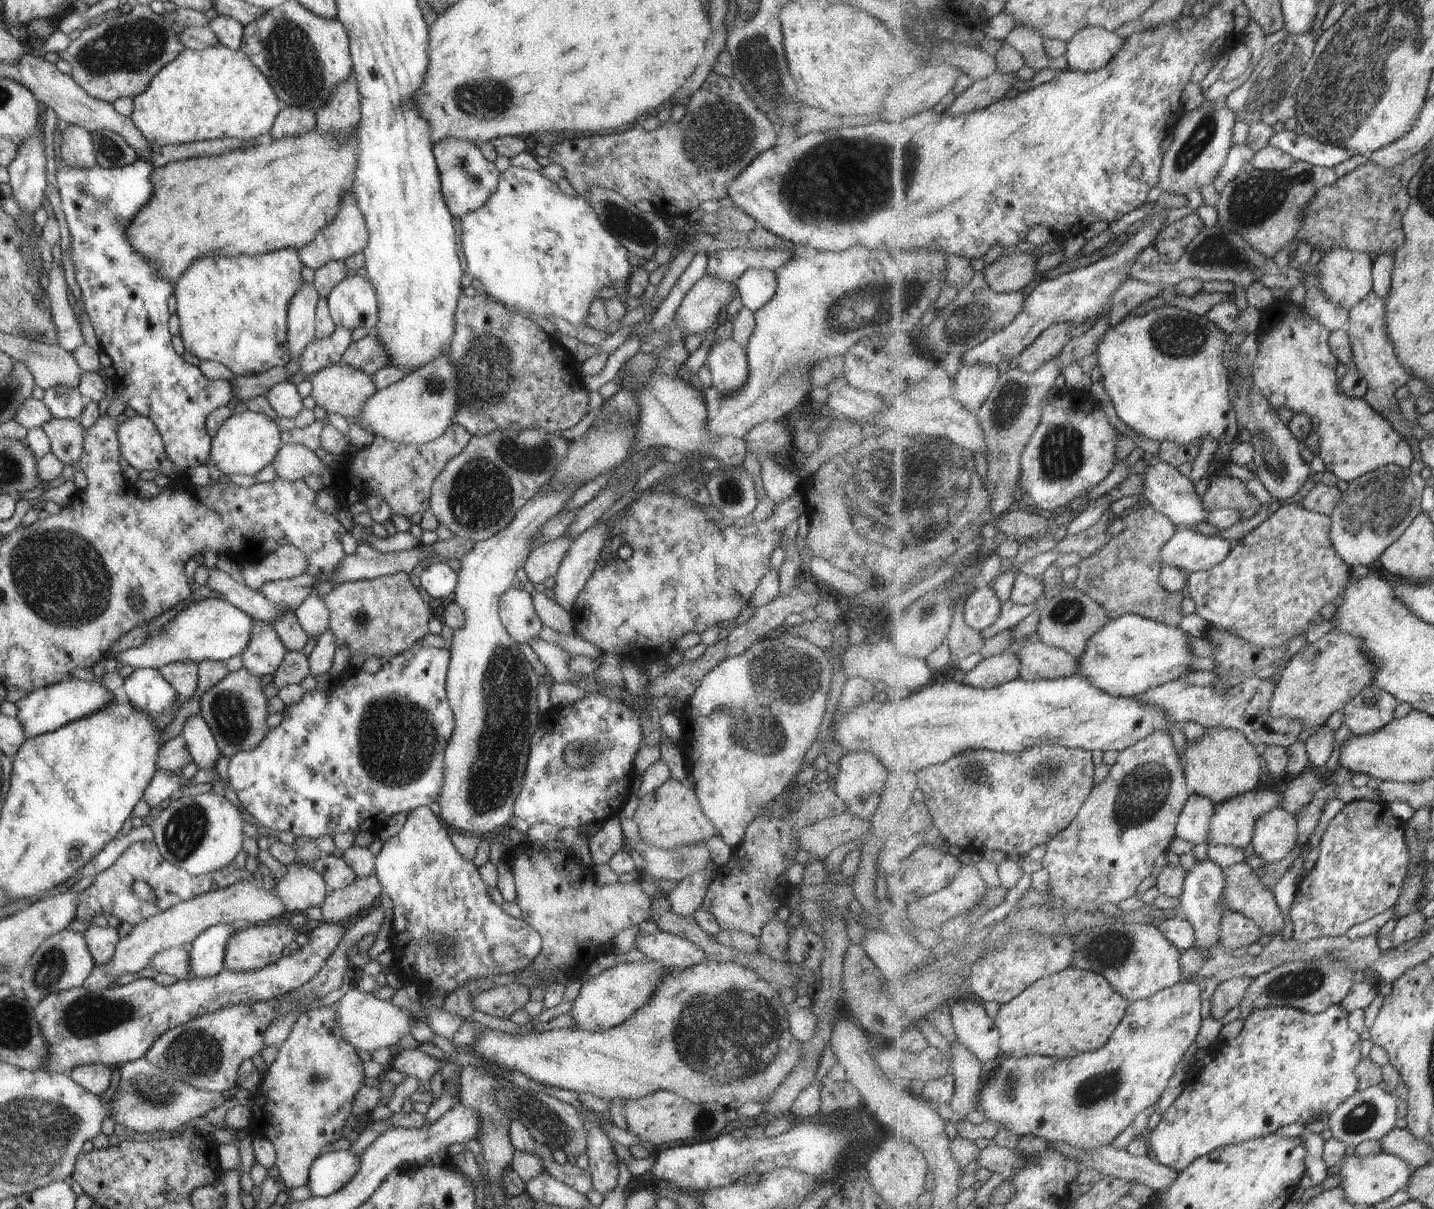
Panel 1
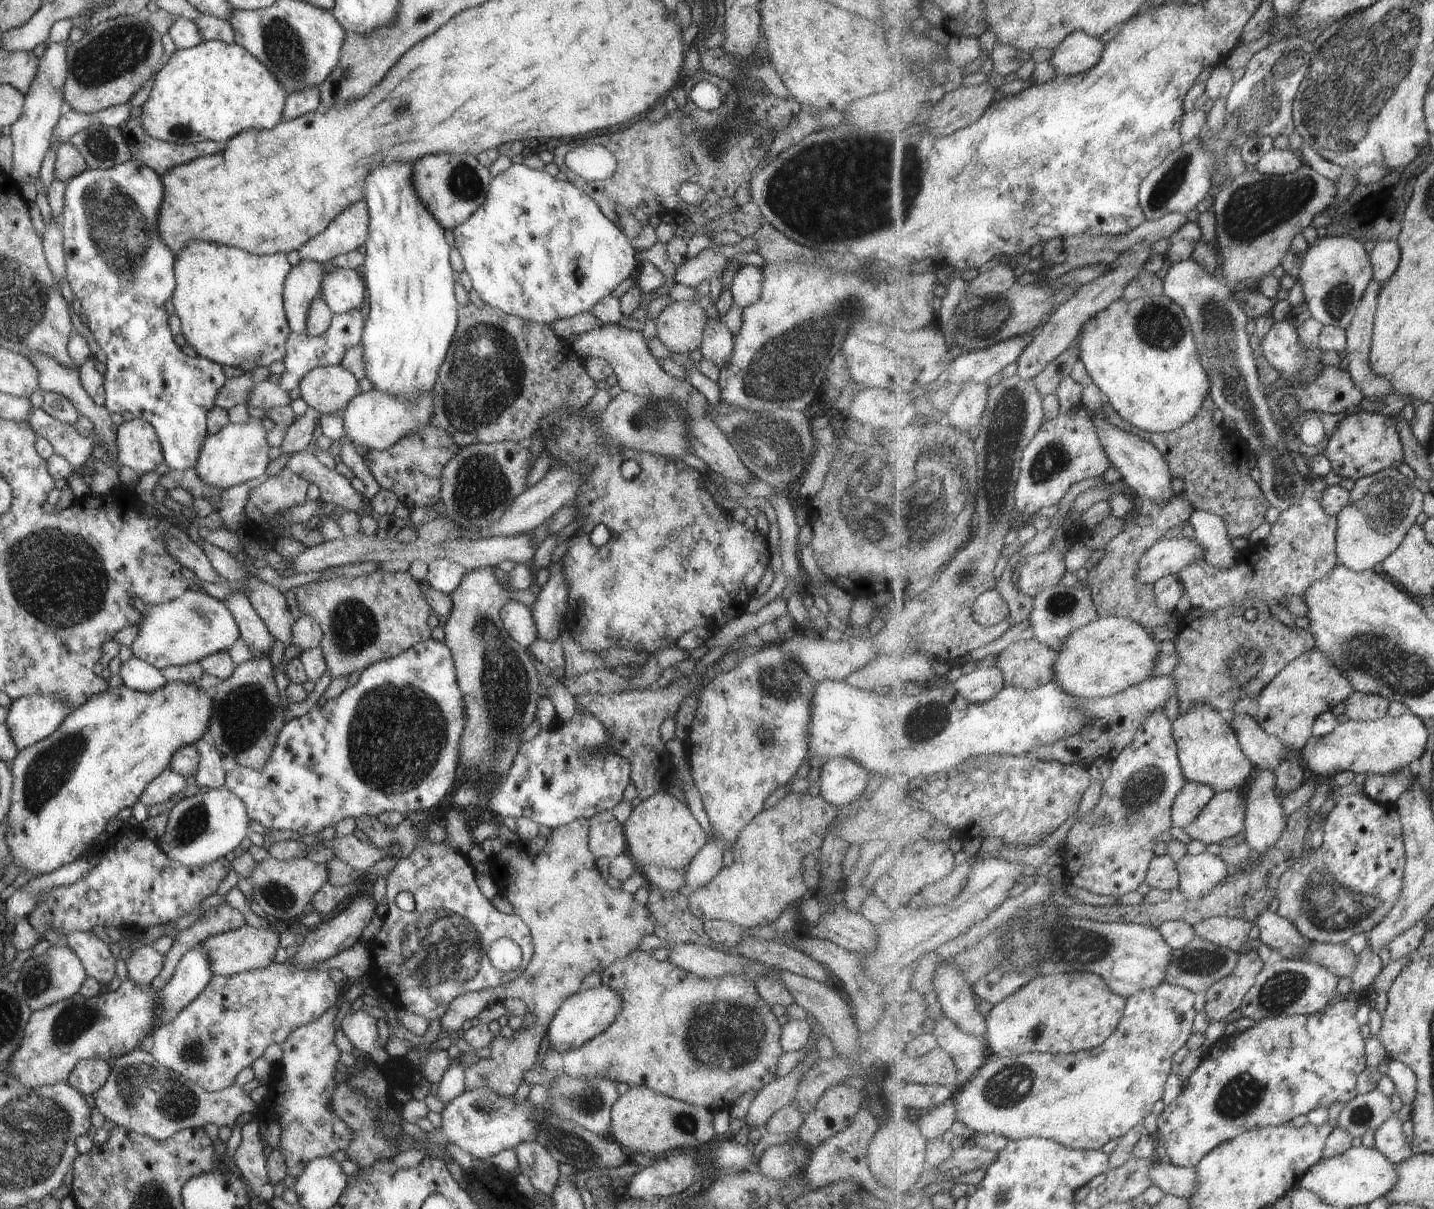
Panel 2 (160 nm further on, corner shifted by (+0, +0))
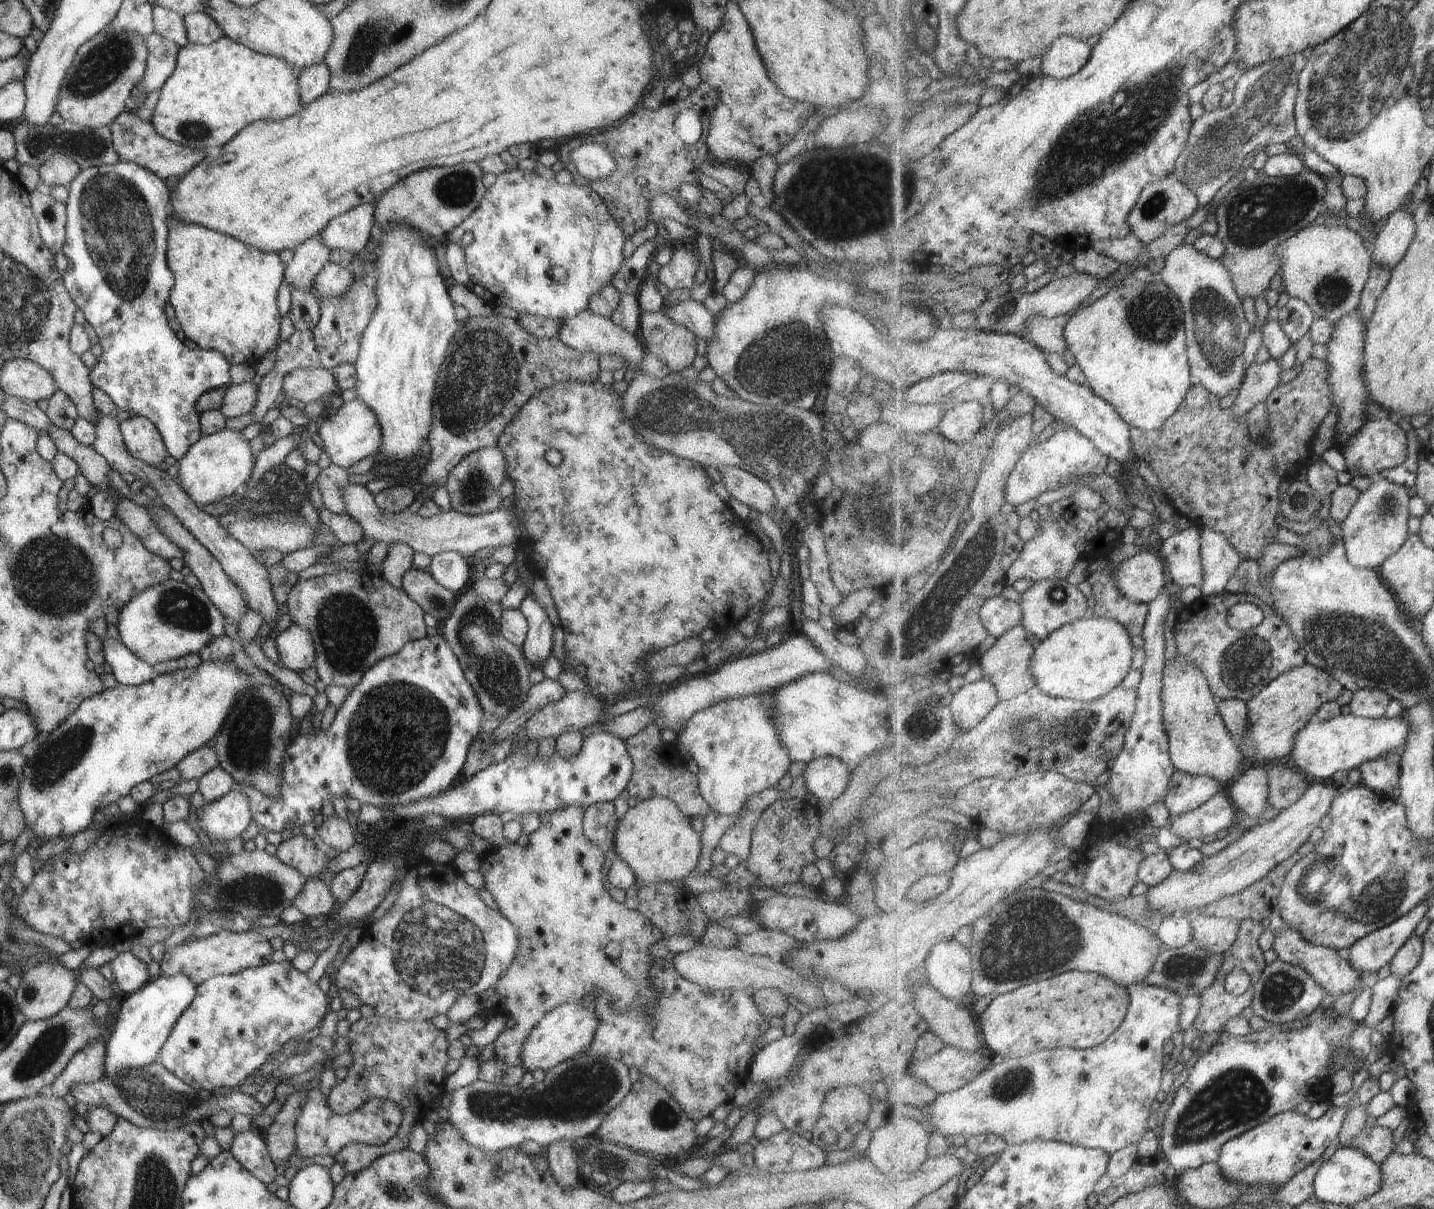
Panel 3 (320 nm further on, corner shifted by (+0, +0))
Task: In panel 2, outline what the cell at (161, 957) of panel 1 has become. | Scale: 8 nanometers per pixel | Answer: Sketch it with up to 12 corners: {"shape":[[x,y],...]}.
{"shape":[[149,945],[125,960],[126,977],[147,986],[162,967],[164,954]]}

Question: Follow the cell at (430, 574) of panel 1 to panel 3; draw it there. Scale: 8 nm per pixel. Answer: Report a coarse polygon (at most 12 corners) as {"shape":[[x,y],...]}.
{"shape":[[455,551],[430,557],[427,570],[459,594],[472,580],[468,558]]}

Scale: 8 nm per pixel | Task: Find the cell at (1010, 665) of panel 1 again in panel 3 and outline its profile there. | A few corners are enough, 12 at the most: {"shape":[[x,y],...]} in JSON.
{"shape":[[992,682],[963,684],[950,709],[963,733],[1001,702]]}

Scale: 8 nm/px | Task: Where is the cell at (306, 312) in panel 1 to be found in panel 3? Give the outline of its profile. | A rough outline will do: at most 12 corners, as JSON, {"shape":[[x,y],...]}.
{"shape":[[319,234],[306,238],[284,266],[291,289],[310,288],[330,250]]}

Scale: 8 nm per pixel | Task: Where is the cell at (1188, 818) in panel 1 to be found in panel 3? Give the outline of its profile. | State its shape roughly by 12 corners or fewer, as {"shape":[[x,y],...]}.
{"shape":[[1176,769],[1164,804],[1171,815],[1202,807],[1219,780]]}

